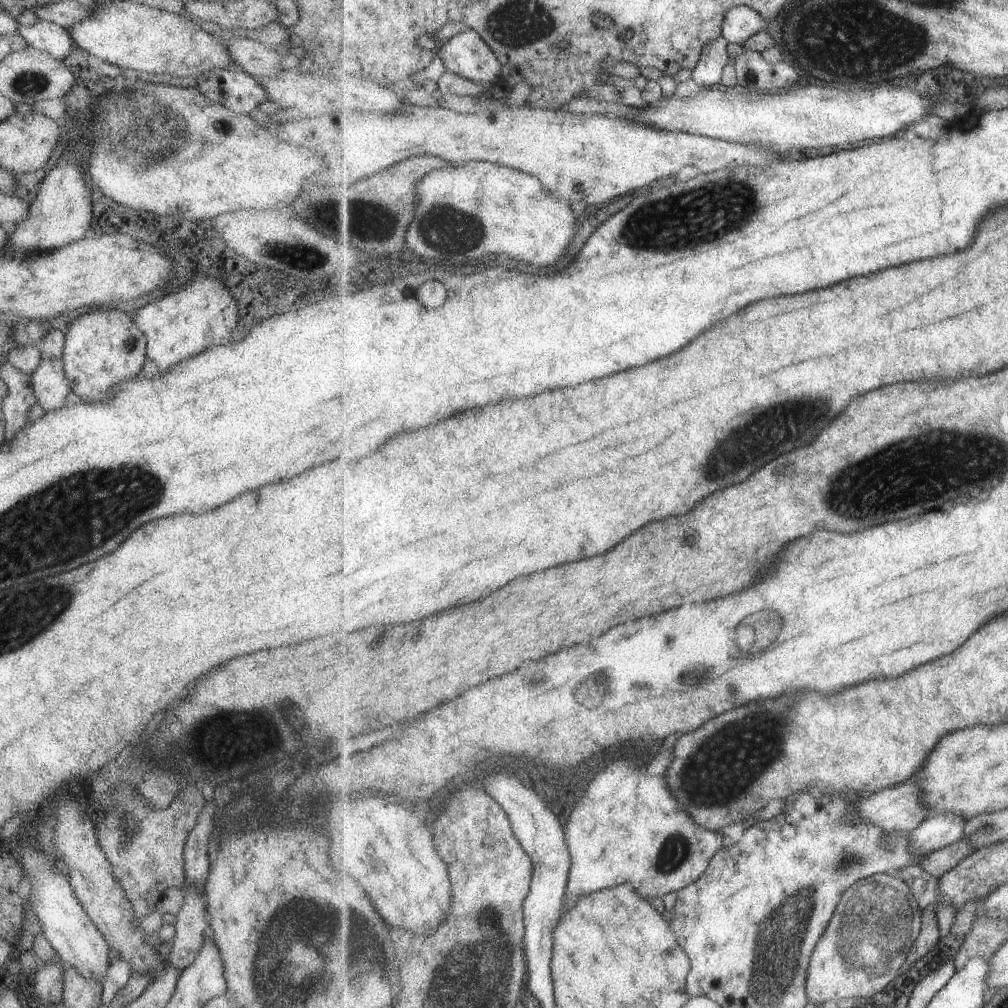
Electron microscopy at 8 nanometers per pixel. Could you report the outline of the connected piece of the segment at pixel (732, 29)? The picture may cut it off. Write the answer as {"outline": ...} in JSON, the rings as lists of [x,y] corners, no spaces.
{"outline":[[[747,5],[735,6],[727,12],[722,35],[737,49],[747,38],[765,29],[766,20],[754,8]]]}

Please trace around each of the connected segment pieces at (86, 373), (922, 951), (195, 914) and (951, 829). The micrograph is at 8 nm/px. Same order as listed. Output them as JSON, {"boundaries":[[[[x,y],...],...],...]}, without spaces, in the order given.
{"boundaries":[[[[94,308],[91,312],[77,317],[71,324],[67,324],[64,334],[64,348],[62,349],[62,364],[70,390],[85,403],[101,403],[107,401],[114,392],[114,387],[122,381],[135,379],[146,360],[146,339],[137,326],[125,313],[119,310]]],[[[933,903],[924,908],[923,931],[920,932],[918,940],[911,948],[911,952],[908,953],[908,960],[905,962],[905,966],[911,966],[917,963],[920,958],[923,958],[925,954],[929,954],[929,951],[939,944],[941,938],[938,905]]],[[[182,888],[183,904],[176,915],[175,935],[172,939],[171,949],[166,960],[166,964],[175,966],[179,972],[192,964],[200,945],[205,938],[206,929],[209,927],[206,912],[206,901],[197,890],[193,888]]],[[[943,812],[927,817],[911,835],[909,852],[915,856],[926,856],[951,846],[963,836],[967,820],[955,812]]]]}

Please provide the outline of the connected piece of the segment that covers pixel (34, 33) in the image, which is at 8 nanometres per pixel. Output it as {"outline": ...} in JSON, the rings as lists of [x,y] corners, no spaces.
{"outline":[[[36,20],[32,26],[19,24],[18,35],[29,47],[47,52],[47,55],[61,62],[74,48],[68,30],[48,21]]]}

